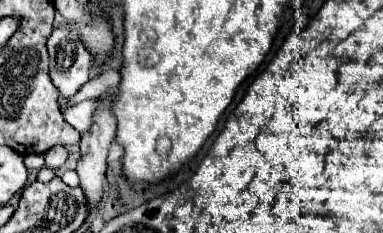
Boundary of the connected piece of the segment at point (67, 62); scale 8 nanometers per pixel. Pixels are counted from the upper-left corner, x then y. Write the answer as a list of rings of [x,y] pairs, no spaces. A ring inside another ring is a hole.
[[[72,26],[54,28],[48,38],[50,78],[62,98],[74,96],[82,84],[90,80],[92,54],[84,46],[80,34]]]

